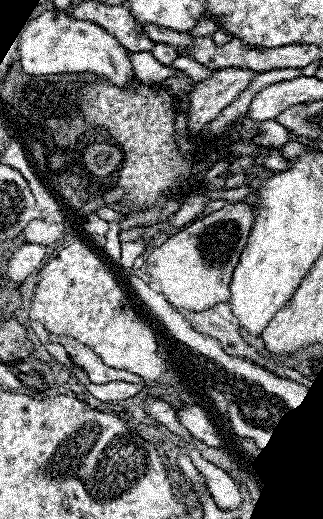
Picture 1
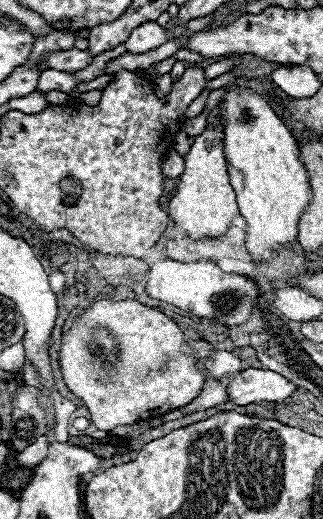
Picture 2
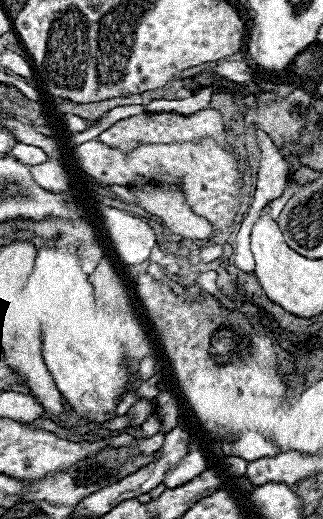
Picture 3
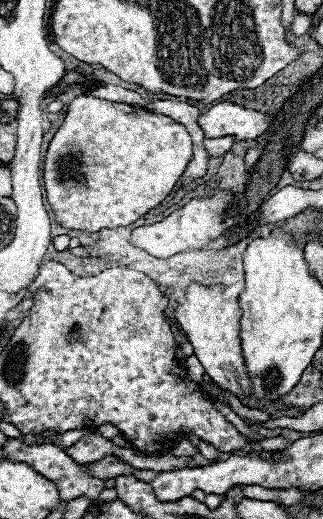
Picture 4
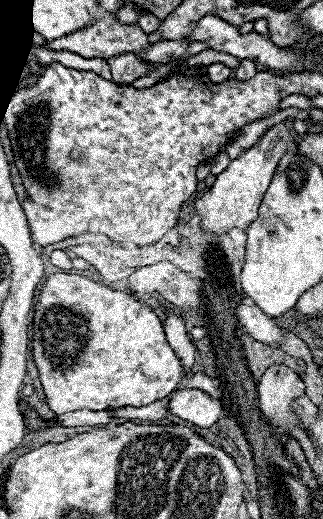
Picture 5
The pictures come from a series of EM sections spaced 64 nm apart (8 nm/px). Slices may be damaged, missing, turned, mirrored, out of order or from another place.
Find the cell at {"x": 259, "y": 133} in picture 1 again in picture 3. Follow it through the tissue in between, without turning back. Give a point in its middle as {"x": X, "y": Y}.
{"x": 153, "y": 426}

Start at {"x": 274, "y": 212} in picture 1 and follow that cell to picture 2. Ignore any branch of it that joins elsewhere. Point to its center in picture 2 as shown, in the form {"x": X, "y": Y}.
{"x": 263, "y": 164}

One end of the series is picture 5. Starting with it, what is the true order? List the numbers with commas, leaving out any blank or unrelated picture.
5, 4, 2, 3, 1

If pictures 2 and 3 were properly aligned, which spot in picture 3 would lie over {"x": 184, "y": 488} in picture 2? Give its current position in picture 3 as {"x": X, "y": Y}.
{"x": 135, "y": 40}

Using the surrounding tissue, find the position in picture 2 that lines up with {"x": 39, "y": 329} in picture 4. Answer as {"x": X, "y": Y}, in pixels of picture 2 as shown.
{"x": 37, "y": 204}

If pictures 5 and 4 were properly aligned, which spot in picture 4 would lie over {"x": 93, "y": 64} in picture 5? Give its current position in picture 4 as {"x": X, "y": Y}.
{"x": 57, "y": 442}

